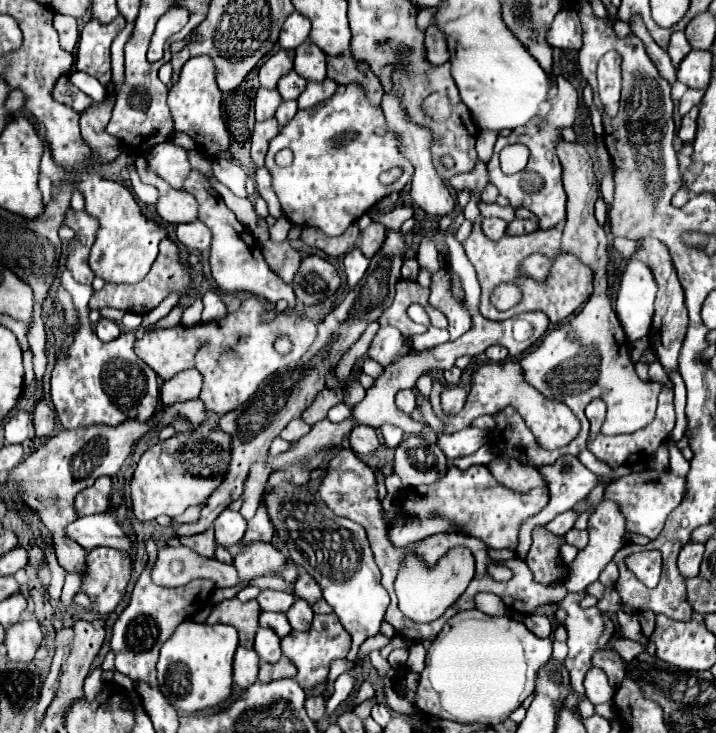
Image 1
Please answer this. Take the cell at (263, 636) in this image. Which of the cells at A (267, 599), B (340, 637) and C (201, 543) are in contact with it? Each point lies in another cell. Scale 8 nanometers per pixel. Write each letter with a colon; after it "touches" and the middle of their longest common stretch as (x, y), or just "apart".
A: apart
B: touches (280, 647)
C: apart

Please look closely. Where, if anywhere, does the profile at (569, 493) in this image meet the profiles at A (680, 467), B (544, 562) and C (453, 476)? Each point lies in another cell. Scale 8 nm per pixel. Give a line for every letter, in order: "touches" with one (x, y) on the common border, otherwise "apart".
A: apart
B: touches (532, 539)
C: touches (532, 515)

